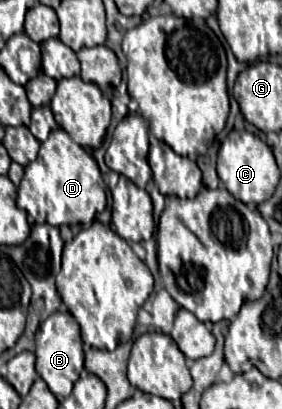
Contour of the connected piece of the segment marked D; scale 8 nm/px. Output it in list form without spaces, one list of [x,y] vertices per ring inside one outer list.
[[[53,129],[49,139],[41,143],[39,157],[25,167],[18,186],[16,205],[24,209],[36,223],[60,227],[63,223],[81,223],[89,227],[97,213],[107,205],[106,184],[99,167],[87,151],[77,145],[63,129]]]

